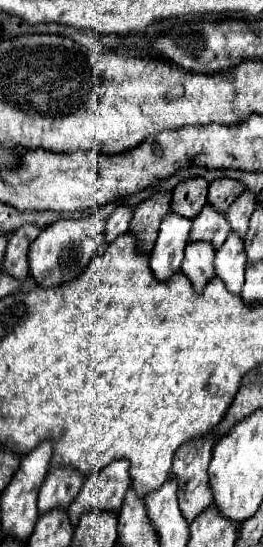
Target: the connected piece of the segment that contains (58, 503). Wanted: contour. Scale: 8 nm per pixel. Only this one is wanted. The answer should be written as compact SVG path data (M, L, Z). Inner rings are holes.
M60 467L60 469L52 469L46 479L44 485L40 487L38 493L38 513L44 515L52 509L68 509L70 503L76 499L78 491L82 489L86 477L80 475L74 469L68 467Z

